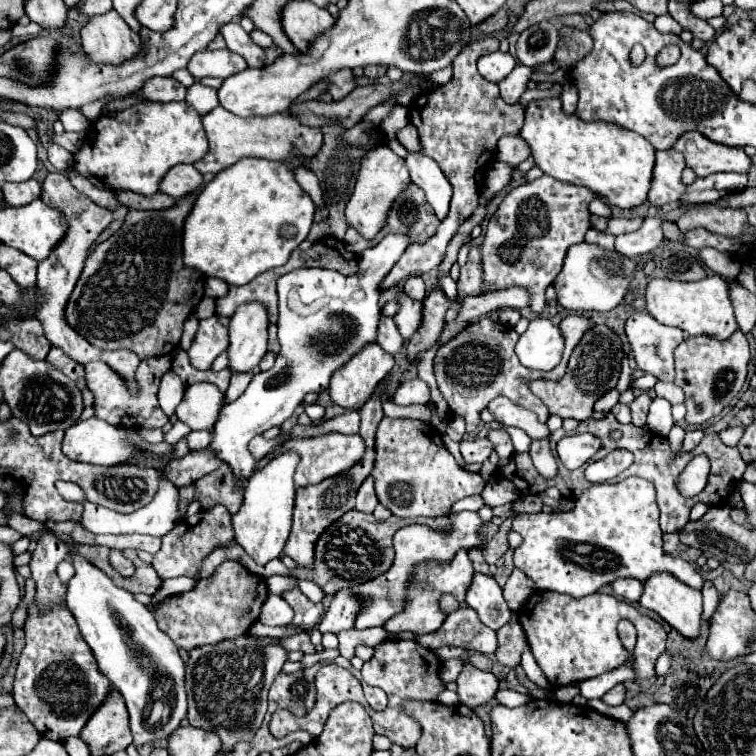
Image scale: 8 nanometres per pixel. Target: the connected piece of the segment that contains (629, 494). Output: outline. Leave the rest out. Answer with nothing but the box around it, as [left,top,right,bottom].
[513,477,704,597]

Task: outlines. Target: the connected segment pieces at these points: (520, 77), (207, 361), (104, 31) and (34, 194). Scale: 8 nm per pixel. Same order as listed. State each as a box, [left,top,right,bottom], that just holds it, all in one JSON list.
[[499,67,533,103],[189,317,229,371],[81,9,141,65],[1,179,41,207]]

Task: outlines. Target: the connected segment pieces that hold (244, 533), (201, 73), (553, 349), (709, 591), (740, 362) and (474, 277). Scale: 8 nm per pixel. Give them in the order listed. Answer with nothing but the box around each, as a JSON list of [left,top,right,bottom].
[[233,453,299,565],[187,49,247,81],[515,317,565,371],[701,580,719,621],[675,331,749,425],[457,247,483,303]]

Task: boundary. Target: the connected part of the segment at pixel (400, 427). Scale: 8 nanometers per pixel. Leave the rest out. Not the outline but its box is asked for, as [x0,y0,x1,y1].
[373,417,485,517]

